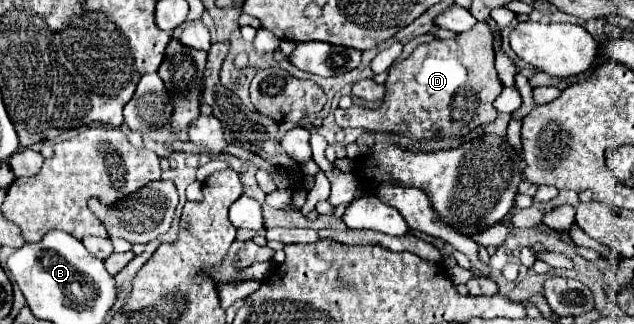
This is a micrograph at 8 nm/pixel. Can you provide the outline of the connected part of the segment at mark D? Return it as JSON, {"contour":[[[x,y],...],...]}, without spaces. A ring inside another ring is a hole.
{"contour":[[[475,23],[465,33],[459,33],[453,39],[445,41],[429,41],[421,43],[407,59],[393,63],[387,71],[385,81],[385,99],[379,109],[363,109],[363,107],[349,107],[349,109],[335,109],[335,123],[347,125],[347,127],[363,127],[369,131],[393,131],[407,135],[407,123],[409,123],[409,135],[413,139],[431,139],[439,135],[465,135],[471,129],[491,123],[497,117],[497,111],[493,107],[493,101],[503,91],[503,85],[499,83],[497,71],[495,71],[495,53],[491,43],[491,29],[487,23]]]}

